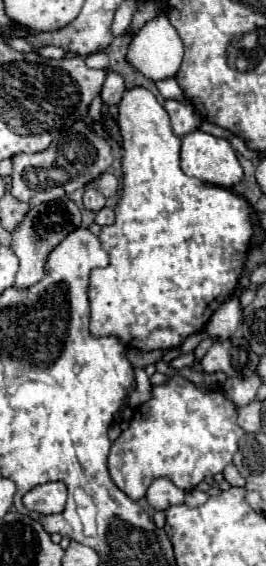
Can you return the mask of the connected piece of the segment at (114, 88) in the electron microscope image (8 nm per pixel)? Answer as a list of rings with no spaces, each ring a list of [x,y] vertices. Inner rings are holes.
[[[109,73],[105,83],[103,83],[103,89],[101,89],[101,99],[105,105],[117,105],[121,101],[121,95],[125,91],[125,81],[119,73]]]

